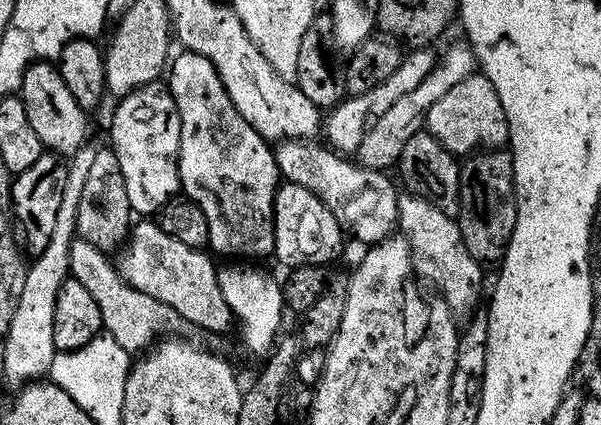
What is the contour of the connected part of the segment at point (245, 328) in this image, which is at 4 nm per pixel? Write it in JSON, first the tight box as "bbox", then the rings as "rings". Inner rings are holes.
{"bbox":[216,262,286,353],"rings":[[[224,262],[216,270],[218,286],[226,306],[230,306],[233,317],[240,324],[240,336],[252,352],[267,353],[273,347],[280,328],[280,315],[286,312],[284,289],[279,279],[275,280],[260,268],[251,268],[248,262]]]}

